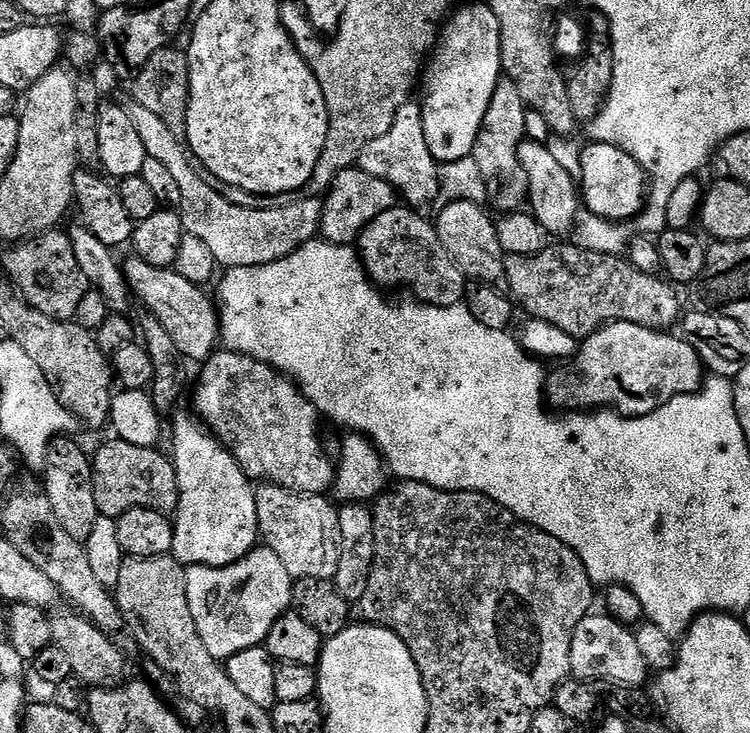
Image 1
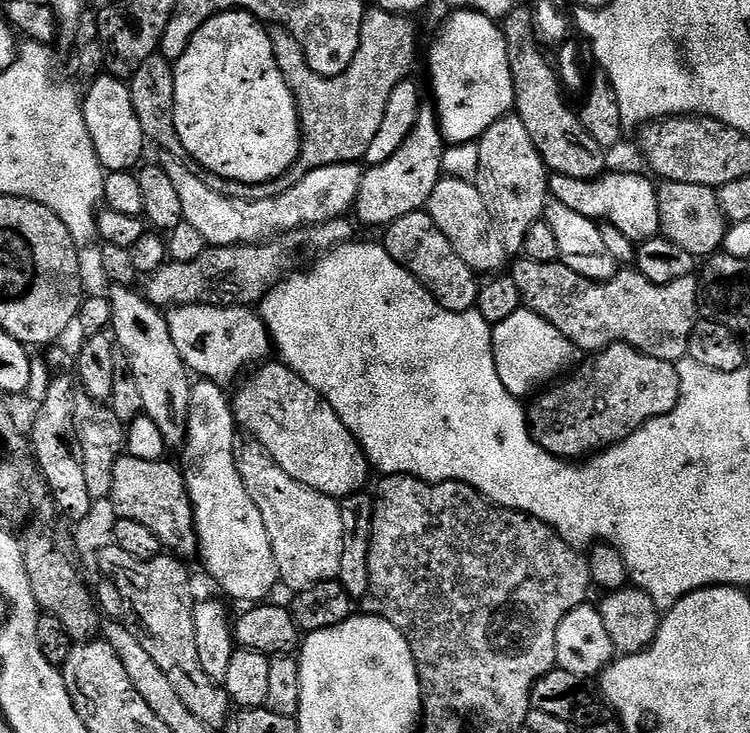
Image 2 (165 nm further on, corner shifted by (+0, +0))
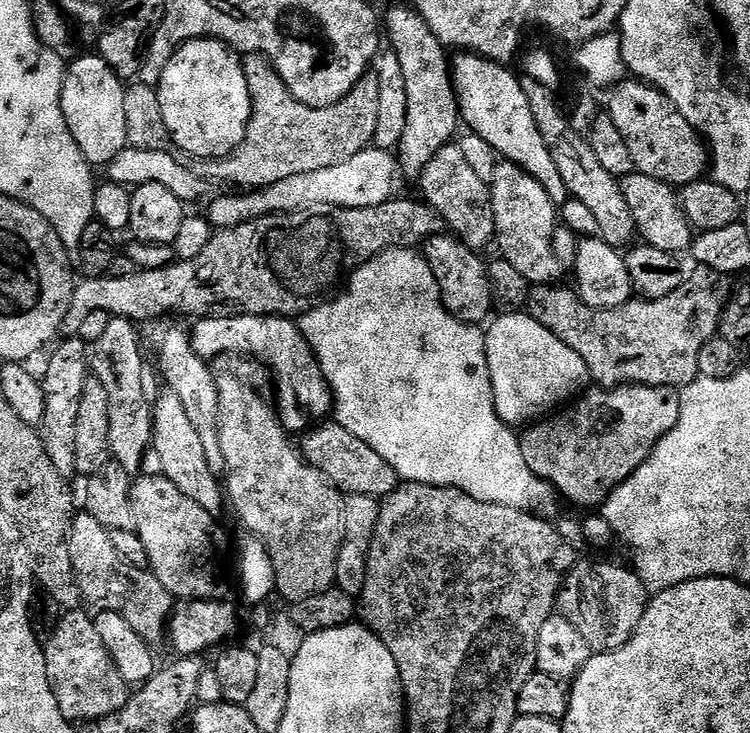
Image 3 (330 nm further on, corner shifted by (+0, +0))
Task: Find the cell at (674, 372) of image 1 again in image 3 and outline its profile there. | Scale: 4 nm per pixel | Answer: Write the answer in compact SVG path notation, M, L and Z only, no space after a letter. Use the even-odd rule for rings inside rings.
M622 384L614 388L606 388L603 386L592 386L587 389L575 401L576 408L573 406L564 406L555 414L545 415L543 418L535 421L531 426L525 427L519 433L520 449L522 450L522 458L526 458L526 466L530 466L530 470L538 478L547 480L557 493L560 492L572 504L581 504L582 507L588 508L584 510L592 510L595 506L603 505L604 500L615 488L620 485L626 478L630 478L634 474L634 470L638 470L638 466L642 466L642 462L646 462L646 458L650 458L650 454L654 450L654 446L658 446L658 442L666 434L670 434L670 430L674 430L674 426L678 426L680 421L680 392L675 387L667 388L666 386L646 386L645 384Z

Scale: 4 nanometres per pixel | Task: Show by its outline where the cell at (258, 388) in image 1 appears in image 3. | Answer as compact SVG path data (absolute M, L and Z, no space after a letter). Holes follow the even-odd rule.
M324 422L319 426L309 427L303 433L302 439L302 455L309 466L317 468L341 493L383 498L398 487L394 466L390 466L390 462L386 462L386 458L380 457L375 450L370 450L370 446L362 442L362 438L354 438L354 434L350 434L350 430L346 430L341 424Z

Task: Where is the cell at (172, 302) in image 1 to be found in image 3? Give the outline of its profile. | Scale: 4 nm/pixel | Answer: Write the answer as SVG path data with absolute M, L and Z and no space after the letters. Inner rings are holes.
M208 314L193 323L196 325L190 328L190 335L194 350L208 362L227 352L241 352L244 356L257 356L262 363L269 364L276 379L276 388L280 391L280 419L289 434L303 433L313 422L323 421L327 417L324 415L333 411L332 392L322 374L322 366L295 319L247 314L220 315Z

